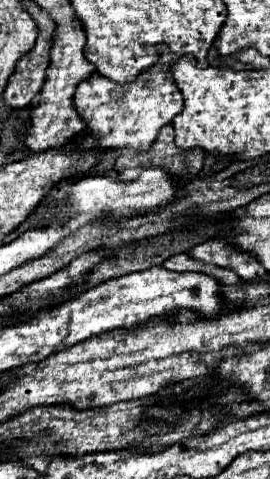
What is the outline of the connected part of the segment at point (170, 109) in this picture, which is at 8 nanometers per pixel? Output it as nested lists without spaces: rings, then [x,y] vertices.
[[[159,44],[157,50],[159,62],[139,74],[139,78],[131,84],[117,84],[109,78],[93,74],[77,86],[73,106],[87,122],[91,132],[99,138],[101,150],[129,148],[143,154],[153,146],[159,130],[165,124],[171,124],[171,120],[183,110],[183,96],[171,78],[171,62],[175,62],[175,58],[165,44]]]

